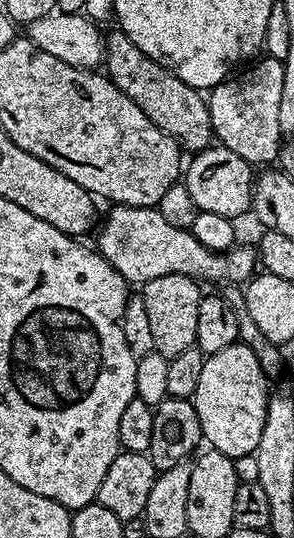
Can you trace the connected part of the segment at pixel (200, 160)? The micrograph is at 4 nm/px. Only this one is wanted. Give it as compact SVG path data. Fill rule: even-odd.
M210 145L198 151L188 160L183 171L183 182L191 201L195 201L198 211L219 213L219 217L236 220L237 215L248 212L253 205L255 171L247 160L222 145Z

